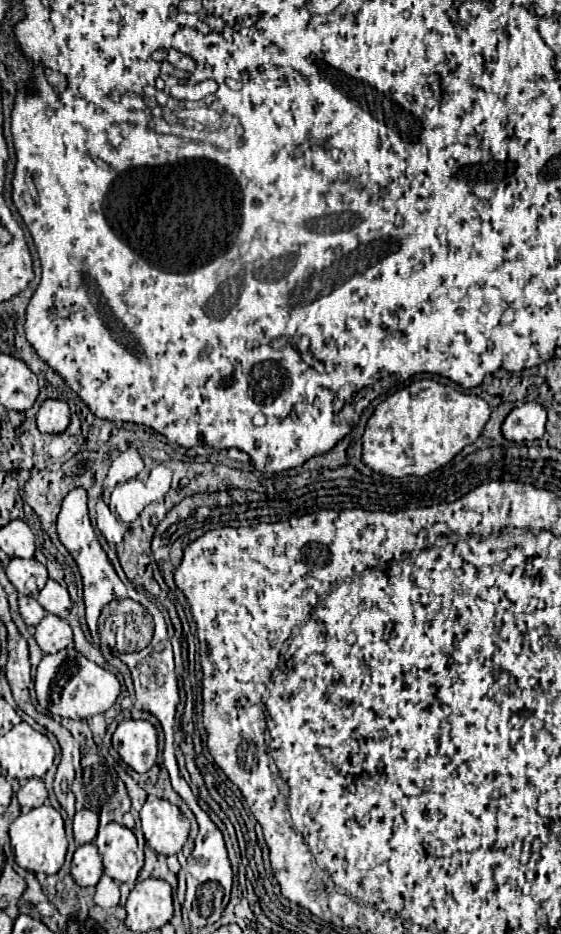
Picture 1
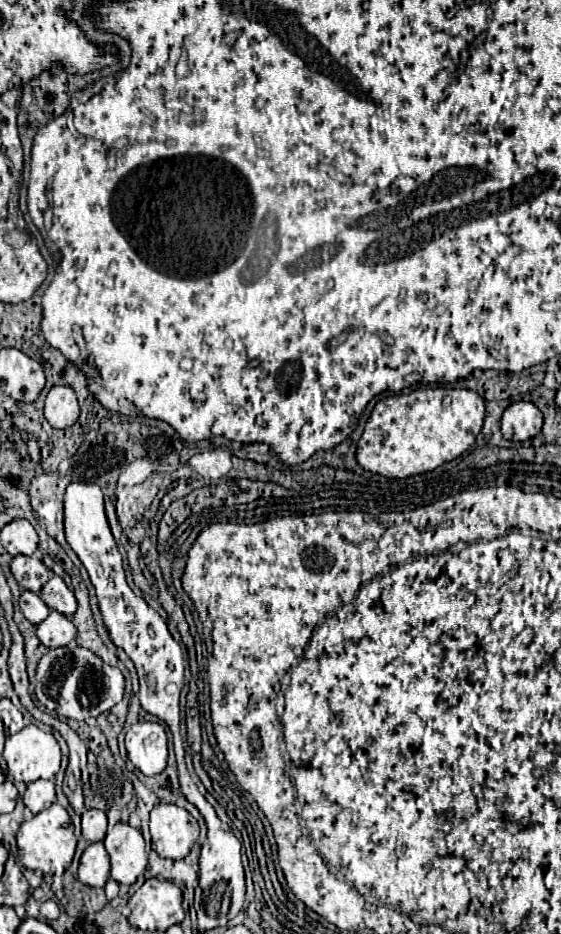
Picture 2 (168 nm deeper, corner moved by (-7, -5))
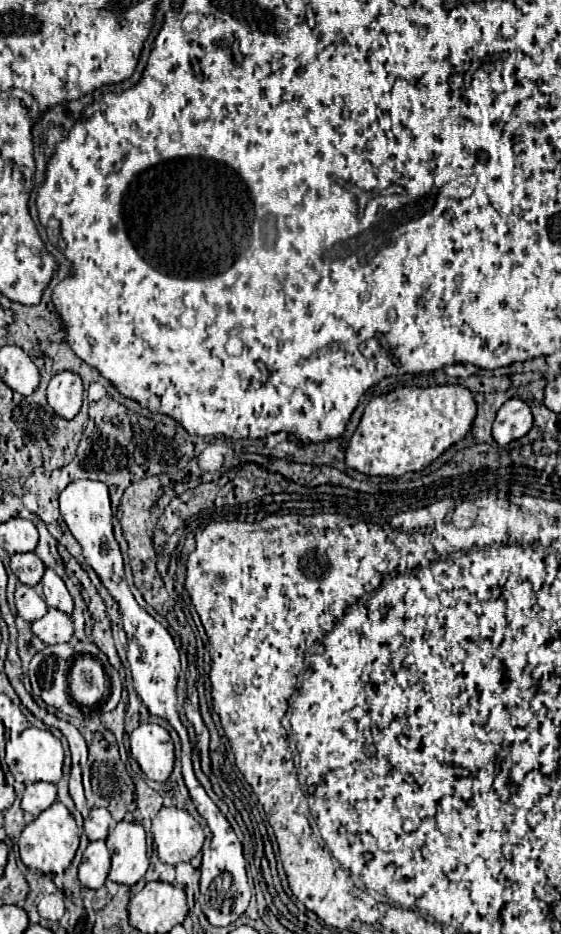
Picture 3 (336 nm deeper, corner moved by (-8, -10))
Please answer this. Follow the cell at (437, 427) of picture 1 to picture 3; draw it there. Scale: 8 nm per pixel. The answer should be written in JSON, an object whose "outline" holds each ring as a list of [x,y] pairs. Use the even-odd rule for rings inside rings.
{"outline":[[[463,386],[391,390],[365,406],[361,424],[347,446],[345,462],[349,468],[369,476],[399,478],[407,472],[419,472],[469,434],[475,414],[475,398]]]}

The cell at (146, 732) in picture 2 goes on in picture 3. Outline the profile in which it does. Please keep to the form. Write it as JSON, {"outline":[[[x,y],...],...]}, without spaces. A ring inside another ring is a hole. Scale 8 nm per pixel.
{"outline":[[[141,724],[129,736],[131,756],[141,766],[143,774],[155,782],[165,782],[173,770],[175,754],[173,740],[159,724]]]}

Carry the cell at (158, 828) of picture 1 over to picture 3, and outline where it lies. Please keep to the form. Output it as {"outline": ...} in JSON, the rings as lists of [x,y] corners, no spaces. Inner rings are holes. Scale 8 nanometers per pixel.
{"outline":[[[175,806],[161,808],[157,812],[151,832],[157,844],[159,860],[171,866],[195,858],[205,840],[201,824],[191,814]]]}

